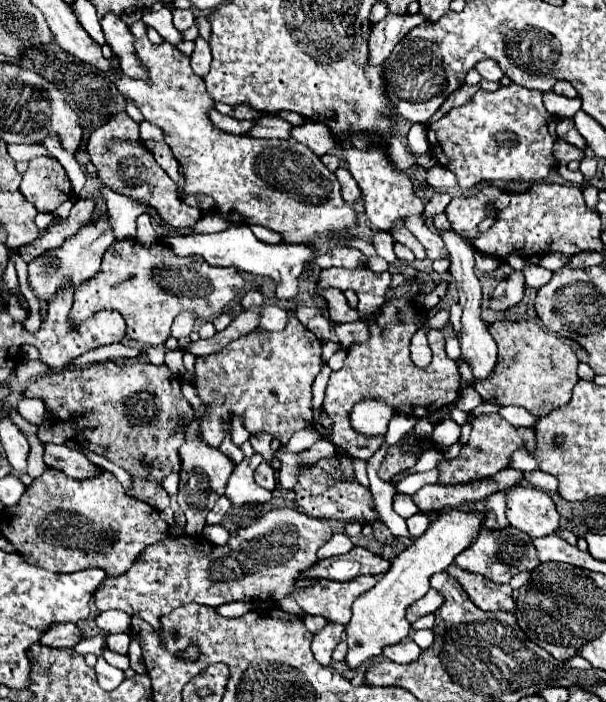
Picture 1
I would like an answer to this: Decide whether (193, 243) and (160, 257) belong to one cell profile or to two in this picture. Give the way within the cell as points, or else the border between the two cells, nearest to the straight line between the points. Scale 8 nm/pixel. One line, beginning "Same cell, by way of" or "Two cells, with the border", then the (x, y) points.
Two cells, with the border (160, 242), (166, 245), (169, 251), (173, 252), (173, 255), (181, 256), (182, 258), (196, 255), (201, 256), (201, 259), (204, 260)

